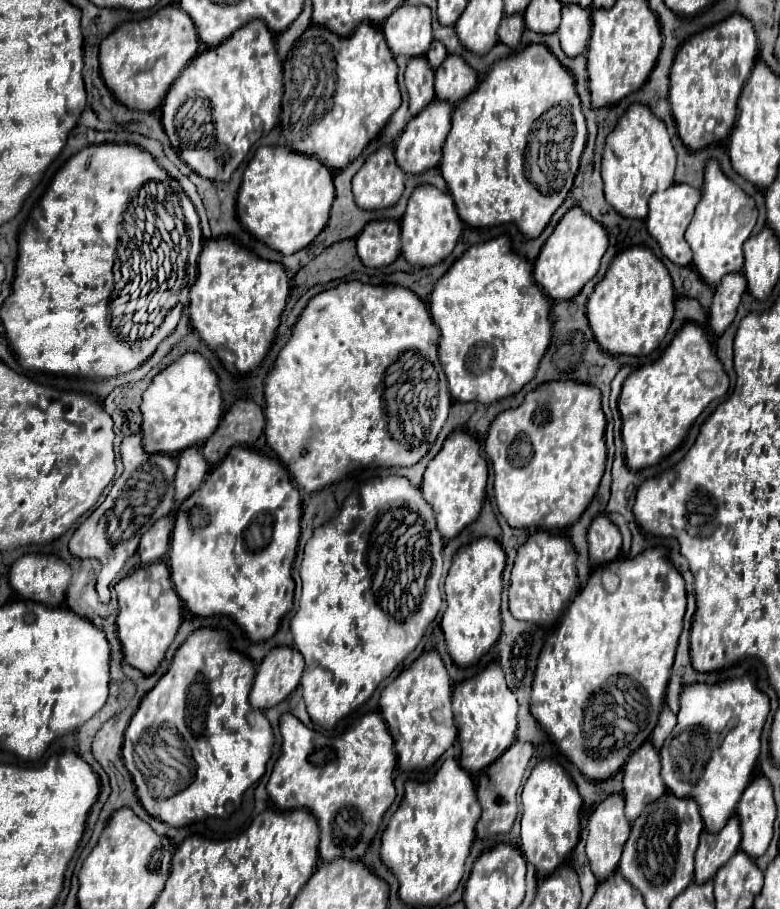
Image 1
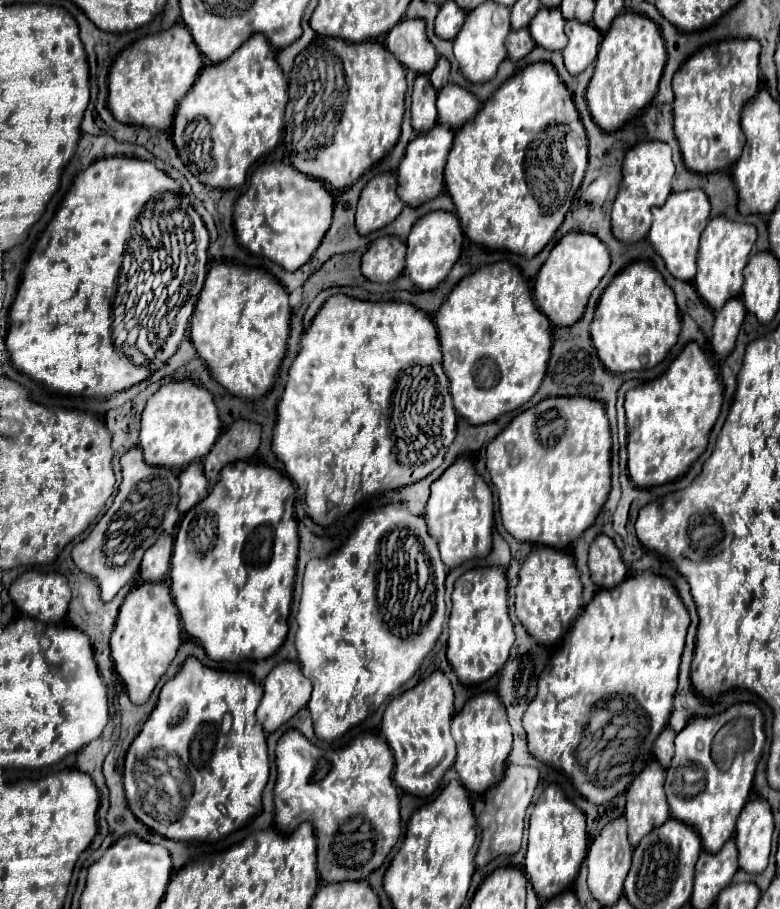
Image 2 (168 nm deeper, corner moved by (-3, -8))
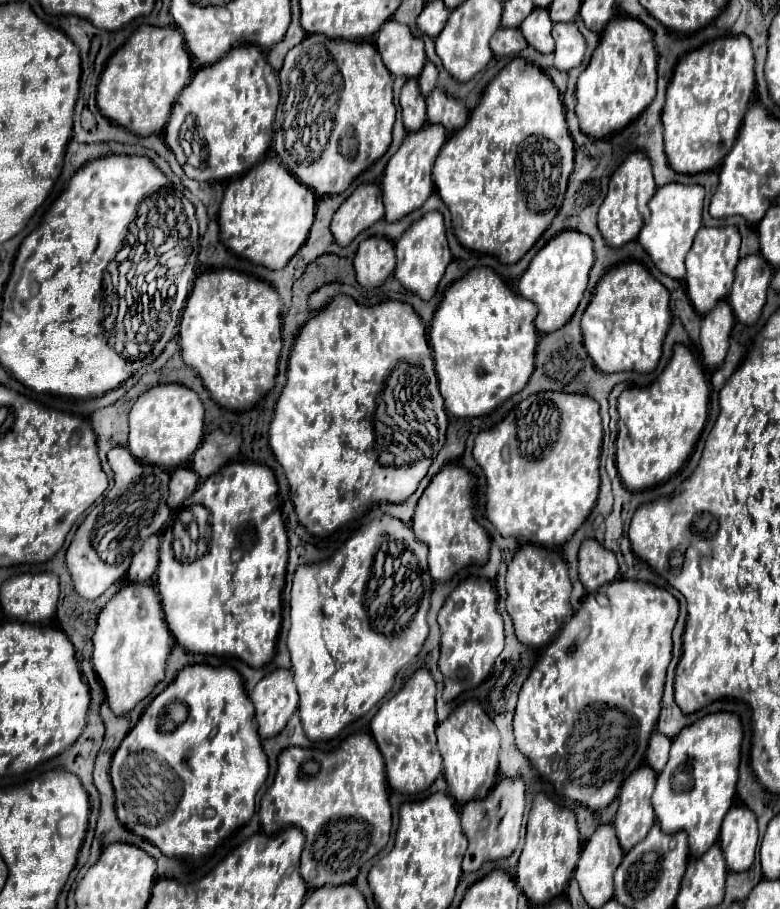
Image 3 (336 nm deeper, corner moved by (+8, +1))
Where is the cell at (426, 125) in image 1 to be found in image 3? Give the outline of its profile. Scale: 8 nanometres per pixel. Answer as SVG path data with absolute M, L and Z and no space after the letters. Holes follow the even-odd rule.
M425 125L421 131L409 133L403 141L403 145L399 147L399 151L389 159L387 167L385 167L385 175L381 181L381 191L383 191L383 203L385 203L385 219L389 223L399 221L401 217L409 215L411 211L419 209L427 197L433 193L435 185L433 185L433 177L431 177L431 169L433 163L439 155L439 149L443 147L447 139L447 133L443 127L433 127L433 125Z

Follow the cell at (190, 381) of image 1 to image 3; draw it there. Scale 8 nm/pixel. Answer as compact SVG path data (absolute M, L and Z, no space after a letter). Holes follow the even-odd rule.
M157 385L139 395L129 413L129 451L141 463L159 465L167 471L187 465L203 441L203 405L195 391L177 385Z

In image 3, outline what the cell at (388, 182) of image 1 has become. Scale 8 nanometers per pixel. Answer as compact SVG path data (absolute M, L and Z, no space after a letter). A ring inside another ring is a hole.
M359 185L339 207L331 221L331 233L337 245L347 247L361 231L383 219L385 203L377 185Z

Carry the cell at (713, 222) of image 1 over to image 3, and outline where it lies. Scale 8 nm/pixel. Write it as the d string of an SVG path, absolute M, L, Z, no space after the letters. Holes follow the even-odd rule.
M701 227L697 233L689 255L685 257L687 265L687 295L695 307L695 311L703 317L707 315L721 299L731 293L731 285L735 279L735 265L739 261L739 245L741 237L737 227Z

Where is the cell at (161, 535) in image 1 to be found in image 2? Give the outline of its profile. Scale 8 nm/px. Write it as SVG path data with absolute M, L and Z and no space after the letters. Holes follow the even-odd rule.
M164 534L164 536L158 536L158 540L146 550L140 564L140 576L144 582L160 582L166 578L170 570L172 548L174 548L172 536Z

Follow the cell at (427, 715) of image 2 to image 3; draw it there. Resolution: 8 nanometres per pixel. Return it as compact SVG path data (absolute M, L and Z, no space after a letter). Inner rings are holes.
M417 669L397 695L385 701L371 719L373 739L385 759L387 783L397 793L421 793L443 771L437 751L437 715L435 715L435 679L427 669Z

